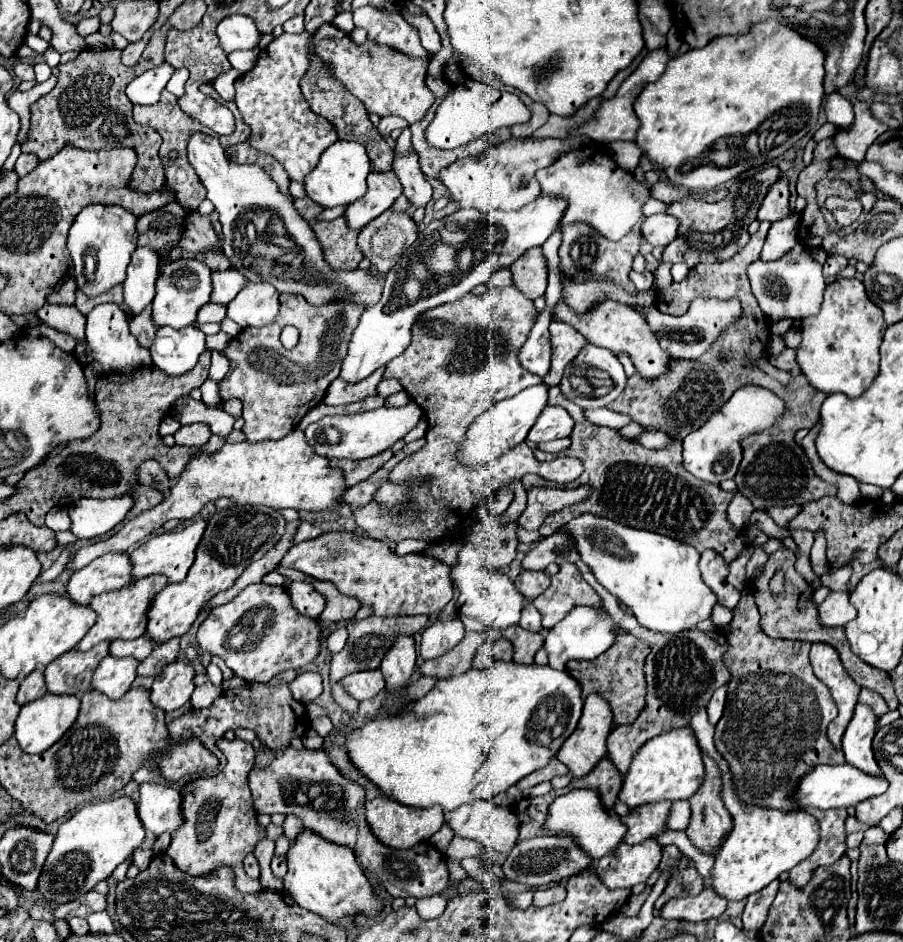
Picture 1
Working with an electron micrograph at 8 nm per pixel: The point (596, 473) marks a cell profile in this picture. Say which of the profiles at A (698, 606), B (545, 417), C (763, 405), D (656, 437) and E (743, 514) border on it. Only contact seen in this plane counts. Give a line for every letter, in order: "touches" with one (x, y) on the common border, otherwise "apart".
A: touches (633, 527)
B: touches (568, 413)
C: touches (691, 472)
D: touches (650, 448)
E: touches (727, 515)

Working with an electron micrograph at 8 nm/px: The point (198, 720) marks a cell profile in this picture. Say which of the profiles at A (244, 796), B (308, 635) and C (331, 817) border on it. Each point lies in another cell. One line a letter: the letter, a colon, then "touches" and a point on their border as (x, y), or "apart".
A: touches (223, 754)
B: touches (256, 682)
C: touches (279, 749)

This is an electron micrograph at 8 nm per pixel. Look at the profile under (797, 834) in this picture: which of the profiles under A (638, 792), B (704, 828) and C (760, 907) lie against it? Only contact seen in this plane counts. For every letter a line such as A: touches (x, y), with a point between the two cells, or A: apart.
A: touches (696, 738)
B: touches (721, 798)
C: touches (761, 890)

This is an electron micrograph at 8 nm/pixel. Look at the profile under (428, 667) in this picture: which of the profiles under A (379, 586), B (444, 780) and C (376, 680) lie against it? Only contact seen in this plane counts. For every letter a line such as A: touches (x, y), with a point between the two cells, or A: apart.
A: apart
B: touches (455, 675)
C: apart

